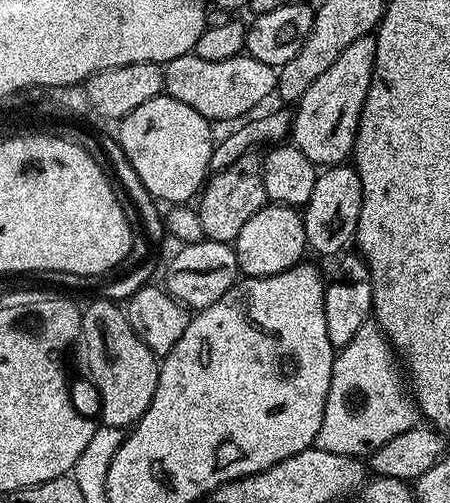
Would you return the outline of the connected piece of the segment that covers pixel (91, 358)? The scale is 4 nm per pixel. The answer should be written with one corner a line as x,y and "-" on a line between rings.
99,298
93,304
83,305
80,317
80,330
82,333
82,344
88,351
88,372
92,375
92,384
100,395
100,416
103,426
114,426
115,428
131,429
146,414
150,402
154,398
154,390
158,386
158,374
160,365
156,353
134,334
134,330
128,321
128,313
117,301
107,298

